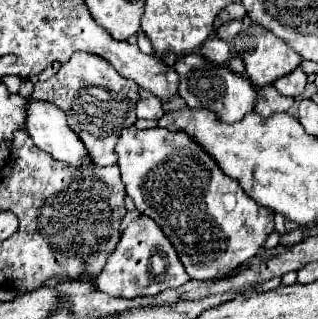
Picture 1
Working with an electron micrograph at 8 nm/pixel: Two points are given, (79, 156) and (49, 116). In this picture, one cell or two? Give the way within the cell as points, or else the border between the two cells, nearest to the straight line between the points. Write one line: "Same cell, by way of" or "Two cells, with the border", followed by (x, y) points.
Same cell, by way of (60, 137)

